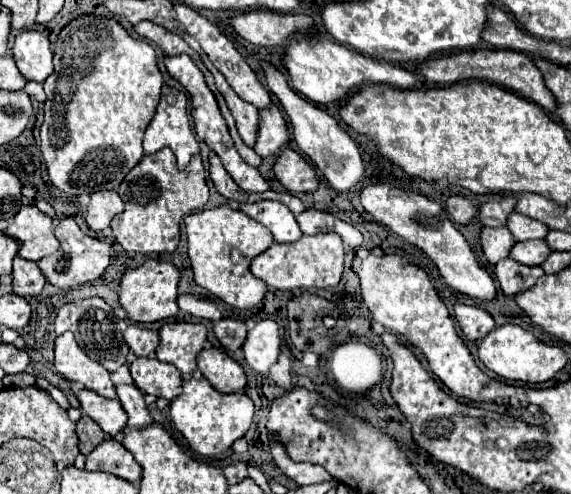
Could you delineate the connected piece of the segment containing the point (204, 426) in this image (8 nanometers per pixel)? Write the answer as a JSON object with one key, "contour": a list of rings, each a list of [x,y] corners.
{"contour":[[[190,378],[182,382],[182,394],[170,404],[170,416],[174,426],[188,440],[190,448],[202,456],[214,456],[216,452],[228,450],[234,440],[242,438],[254,418],[254,402],[244,392],[222,394],[210,386],[206,378]]]}

